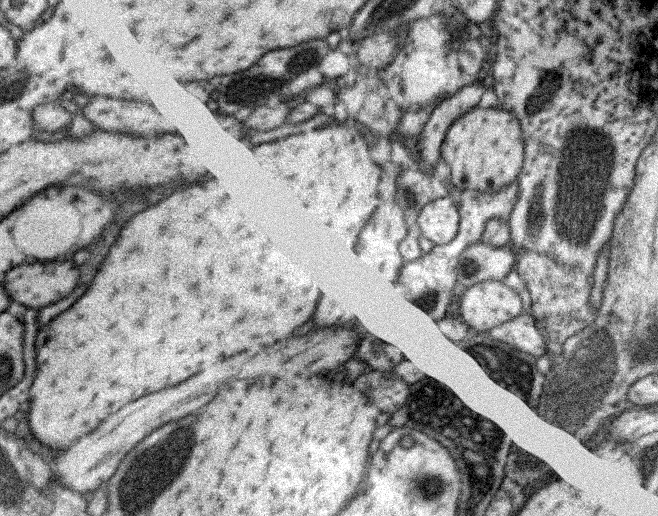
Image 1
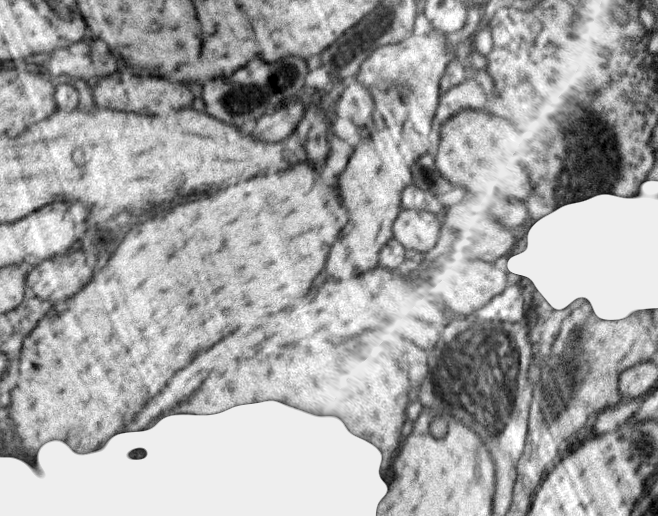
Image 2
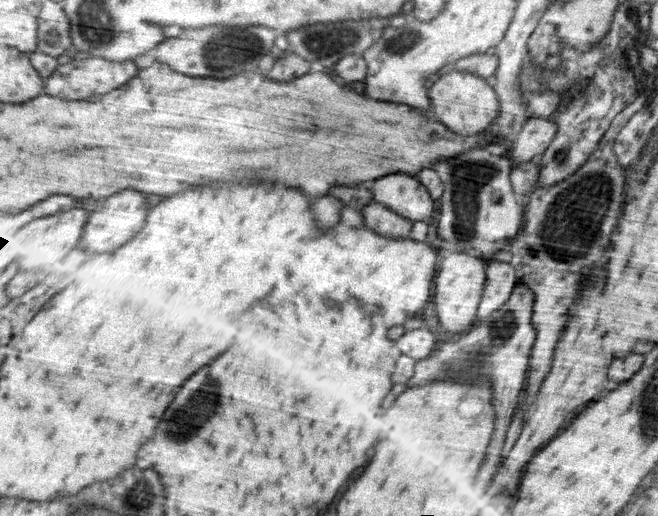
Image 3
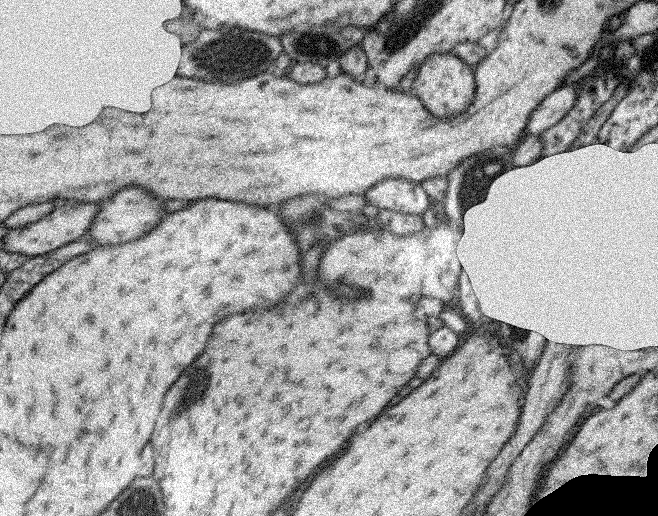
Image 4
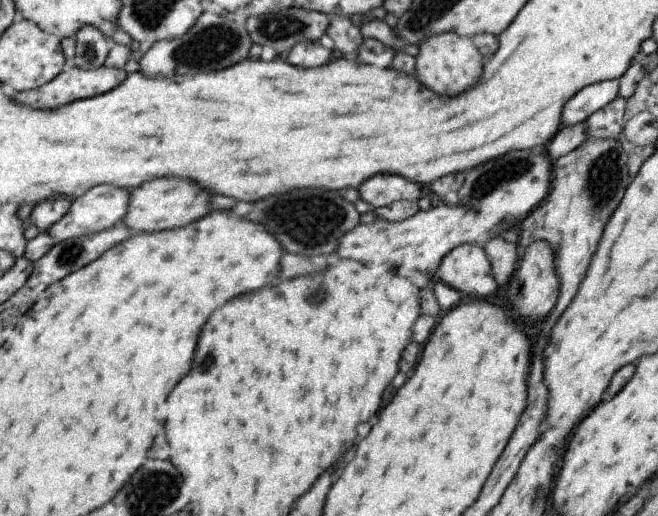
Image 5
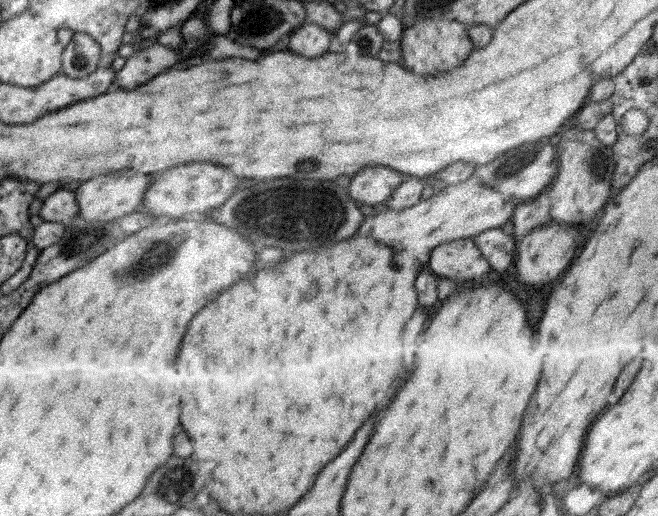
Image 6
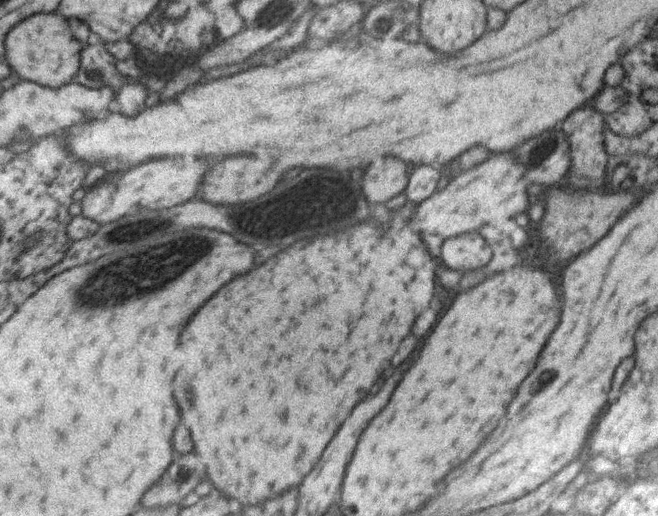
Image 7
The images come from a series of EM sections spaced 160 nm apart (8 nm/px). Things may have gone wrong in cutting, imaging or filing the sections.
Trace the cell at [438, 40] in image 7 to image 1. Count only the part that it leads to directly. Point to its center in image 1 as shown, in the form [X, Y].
[483, 150]

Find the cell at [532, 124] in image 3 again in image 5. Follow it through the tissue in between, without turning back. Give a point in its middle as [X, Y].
[598, 96]

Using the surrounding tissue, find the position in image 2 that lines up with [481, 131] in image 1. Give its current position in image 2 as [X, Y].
[474, 150]

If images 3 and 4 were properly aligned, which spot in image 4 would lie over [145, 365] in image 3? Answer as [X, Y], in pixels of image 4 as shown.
[137, 369]

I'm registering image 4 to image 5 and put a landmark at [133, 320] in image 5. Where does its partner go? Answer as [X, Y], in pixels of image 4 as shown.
[126, 317]

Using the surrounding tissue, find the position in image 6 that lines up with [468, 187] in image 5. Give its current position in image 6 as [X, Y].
[461, 187]

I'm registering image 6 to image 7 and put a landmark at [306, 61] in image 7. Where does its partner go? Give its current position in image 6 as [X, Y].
[293, 60]

